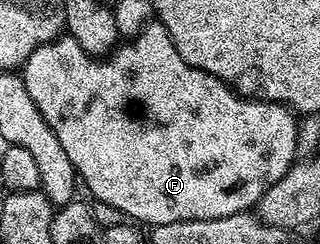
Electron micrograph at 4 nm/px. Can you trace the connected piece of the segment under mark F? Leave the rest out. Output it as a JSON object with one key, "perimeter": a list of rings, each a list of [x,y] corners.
{"perimeter":[[[157,20],[148,22],[139,35],[112,50],[104,59],[86,54],[81,44],[77,44],[77,40],[73,40],[70,36],[54,38],[52,42],[46,42],[44,46],[37,48],[33,56],[29,56],[29,60],[21,67],[21,73],[25,80],[25,88],[29,88],[29,96],[33,96],[33,104],[37,104],[37,112],[45,116],[45,124],[49,124],[57,140],[61,140],[61,148],[65,148],[69,160],[73,160],[73,168],[81,179],[82,185],[84,182],[91,189],[90,197],[105,200],[105,204],[113,204],[113,208],[120,210],[128,219],[139,224],[148,222],[148,227],[151,228],[174,222],[192,222],[193,220],[204,222],[214,218],[228,218],[234,214],[250,211],[258,207],[264,192],[273,184],[277,184],[281,176],[285,176],[285,172],[297,158],[295,149],[297,148],[299,123],[296,115],[288,107],[280,106],[277,102],[245,98],[242,94],[236,94],[217,76],[189,65],[181,56],[181,52],[177,52],[165,24]]]}

